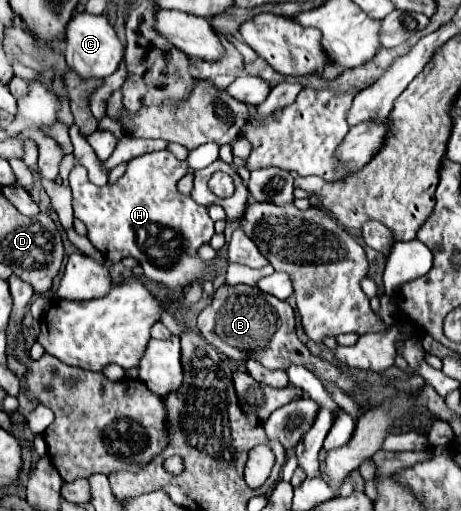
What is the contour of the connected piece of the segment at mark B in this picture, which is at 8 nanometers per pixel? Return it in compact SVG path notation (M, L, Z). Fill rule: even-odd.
M238 284L238 286L220 286L212 298L212 302L198 314L196 322L200 334L206 342L210 342L216 350L226 354L228 358L236 362L244 362L248 358L254 358L262 362L262 366L270 370L286 370L290 364L304 364L312 366L318 376L324 380L334 382L340 386L346 394L352 392L354 380L348 378L344 372L338 370L338 366L328 364L326 360L312 356L308 348L298 340L296 336L296 322L294 322L294 310L288 302L274 298L272 294L264 294L254 286Z

